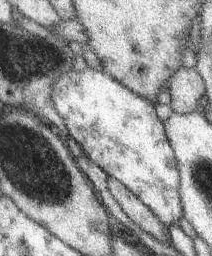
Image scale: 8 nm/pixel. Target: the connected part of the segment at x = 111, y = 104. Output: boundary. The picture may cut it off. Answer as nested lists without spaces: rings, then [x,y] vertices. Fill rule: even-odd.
[[[88,66],[82,71],[73,70],[67,75],[62,75],[61,79],[55,83],[54,91],[54,101],[57,105],[57,111],[61,113],[63,119],[67,123],[67,129],[70,137],[73,137],[85,151],[87,155],[93,162],[99,165],[108,175],[116,177],[119,181],[122,181],[131,191],[134,191],[153,212],[157,215],[157,218],[167,227],[170,228],[171,225],[179,224],[181,217],[185,217],[184,206],[181,197],[181,185],[182,185],[182,170],[178,164],[178,157],[175,153],[174,145],[171,143],[169,135],[167,135],[166,122],[161,121],[159,113],[157,113],[157,107],[155,107],[155,102],[150,102],[146,97],[135,93],[130,87],[127,87],[123,82],[120,82],[113,75],[107,73],[105,70],[99,71],[99,69],[93,69],[93,67]]]

